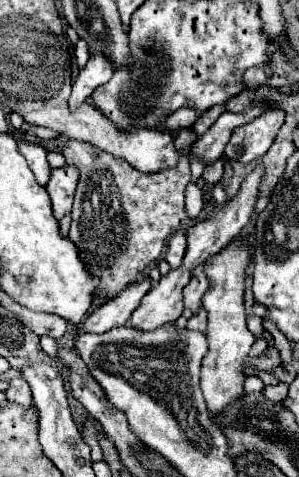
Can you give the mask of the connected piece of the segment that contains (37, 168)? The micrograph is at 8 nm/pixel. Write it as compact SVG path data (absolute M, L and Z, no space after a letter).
M19 142L19 152L25 156L29 168L33 170L37 184L47 186L49 176L51 176L51 168L49 168L49 164L47 164L47 160L45 160L47 152L45 152L41 146L27 144L27 142Z

